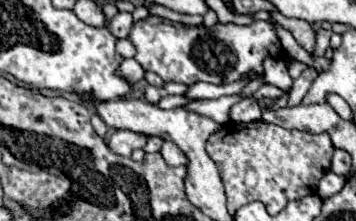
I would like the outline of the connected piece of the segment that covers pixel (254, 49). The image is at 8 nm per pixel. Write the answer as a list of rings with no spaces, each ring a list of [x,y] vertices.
[[[150,16],[148,20],[134,22],[128,38],[136,46],[136,60],[144,70],[158,74],[164,82],[212,82],[230,84],[246,76],[250,70],[262,72],[262,62],[268,56],[282,56],[284,50],[270,22],[254,22],[250,26],[216,24],[214,28],[204,26],[182,26],[164,22],[162,18]]]

